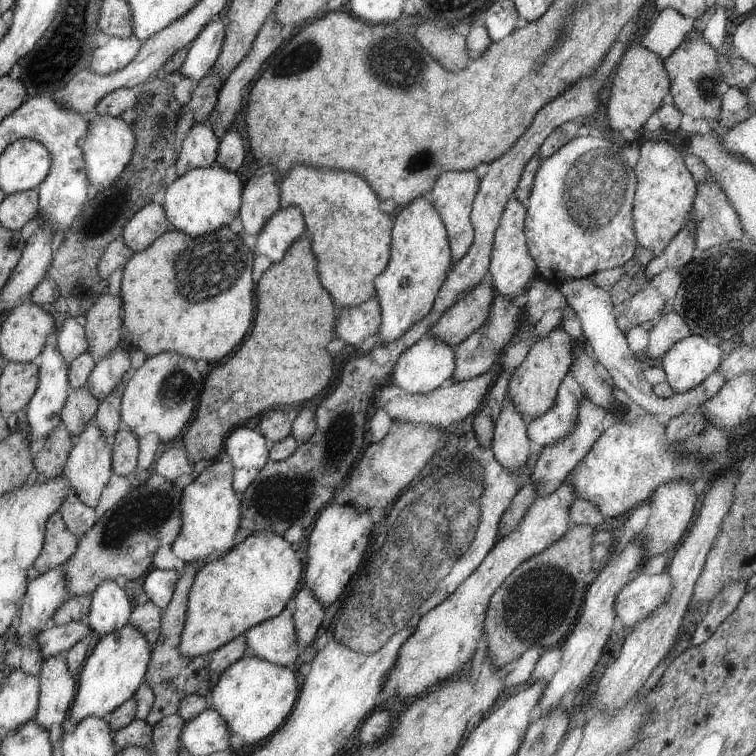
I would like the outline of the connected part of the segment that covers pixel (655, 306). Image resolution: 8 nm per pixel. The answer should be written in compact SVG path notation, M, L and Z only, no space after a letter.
M647 284L640 293L630 299L628 310L617 317L619 327L625 334L642 322L657 321L665 310L667 300L661 297L660 291L652 284Z

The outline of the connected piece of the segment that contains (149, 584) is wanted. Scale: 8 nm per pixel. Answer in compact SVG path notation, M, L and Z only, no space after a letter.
M154 569L144 578L143 590L150 601L164 610L170 604L178 579L178 571Z

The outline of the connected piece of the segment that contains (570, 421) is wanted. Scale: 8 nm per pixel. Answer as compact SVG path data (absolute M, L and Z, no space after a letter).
M562 383L553 408L541 417L528 420L528 438L540 448L564 441L573 434L577 426L580 404L570 388Z

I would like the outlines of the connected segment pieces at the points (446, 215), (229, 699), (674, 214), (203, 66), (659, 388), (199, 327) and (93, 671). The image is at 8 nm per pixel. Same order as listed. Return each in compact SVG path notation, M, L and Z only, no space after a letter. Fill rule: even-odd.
M472 169L471 171L446 171L437 178L436 184L430 190L430 202L441 214L448 230L454 263L459 261L468 249L472 248L476 238L476 230L474 230L473 224L470 224L470 212L473 212L473 202L480 188L481 180L476 175L476 171Z
M248 653L222 672L212 692L208 694L208 701L210 708L226 718L236 746L260 745L261 740L272 736L285 724L300 694L300 684L290 667L280 666Z
M647 141L641 146L639 161L633 167L637 175L633 218L638 245L662 255L673 238L686 225L688 214L697 196L697 187L710 174L706 163L694 153L686 151L685 158L667 141Z
M225 20L210 21L189 46L187 56L179 68L180 74L199 82L212 70L219 57L225 37Z
M690 334L671 346L661 360L667 381L653 386L653 391L656 396L667 399L674 393L688 392L706 381L718 370L718 364L722 362L722 352L720 352L718 346L712 346L703 336Z
M148 203L123 226L120 238L134 252L122 268L120 296L125 308L123 322L130 332L131 344L144 352L147 358L160 353L176 353L195 361L206 360L213 366L219 364L222 358L226 358L244 340L252 326L252 320L255 320L252 280L254 254L229 227L198 238L176 230L164 234L168 230L169 218L166 218L166 215L164 206ZM180 282L214 282L216 286L208 286L214 290L190 290L190 286L184 286L184 290L180 290Z
M133 624L102 637L92 654L86 657L80 673L75 699L70 710L74 724L79 723L84 717L102 719L133 698L138 687L145 682L153 646L147 636Z

